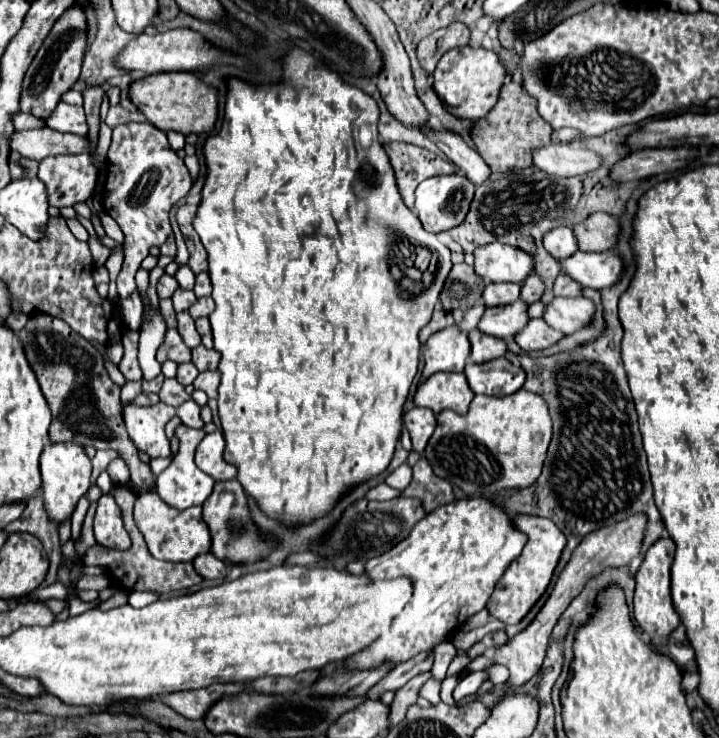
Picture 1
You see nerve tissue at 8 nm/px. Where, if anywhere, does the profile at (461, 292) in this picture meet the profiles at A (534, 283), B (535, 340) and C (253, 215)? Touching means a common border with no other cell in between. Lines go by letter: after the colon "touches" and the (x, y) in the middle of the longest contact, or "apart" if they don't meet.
A: apart
B: apart
C: touches (444, 284)

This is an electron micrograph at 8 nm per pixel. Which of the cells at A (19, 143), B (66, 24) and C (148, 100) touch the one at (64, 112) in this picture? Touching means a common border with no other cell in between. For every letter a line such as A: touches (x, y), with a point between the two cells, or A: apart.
A: touches (66, 132)
B: touches (53, 111)
C: apart

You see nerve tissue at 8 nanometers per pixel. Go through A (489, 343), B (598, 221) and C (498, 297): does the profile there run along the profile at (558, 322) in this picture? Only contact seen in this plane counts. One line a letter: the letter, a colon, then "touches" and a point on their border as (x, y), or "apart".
A: apart
B: apart
C: apart

